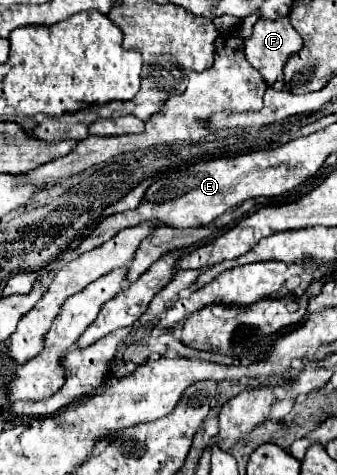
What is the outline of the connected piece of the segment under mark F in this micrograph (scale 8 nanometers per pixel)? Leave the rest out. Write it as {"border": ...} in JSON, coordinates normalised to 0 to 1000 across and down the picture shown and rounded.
{"border":[[[769,40],[745,82],[727,86],[733,128],[774,154],[792,183],[840,162],[840,141],[864,116],[899,99],[899,82],[864,57],[858,40]]]}

